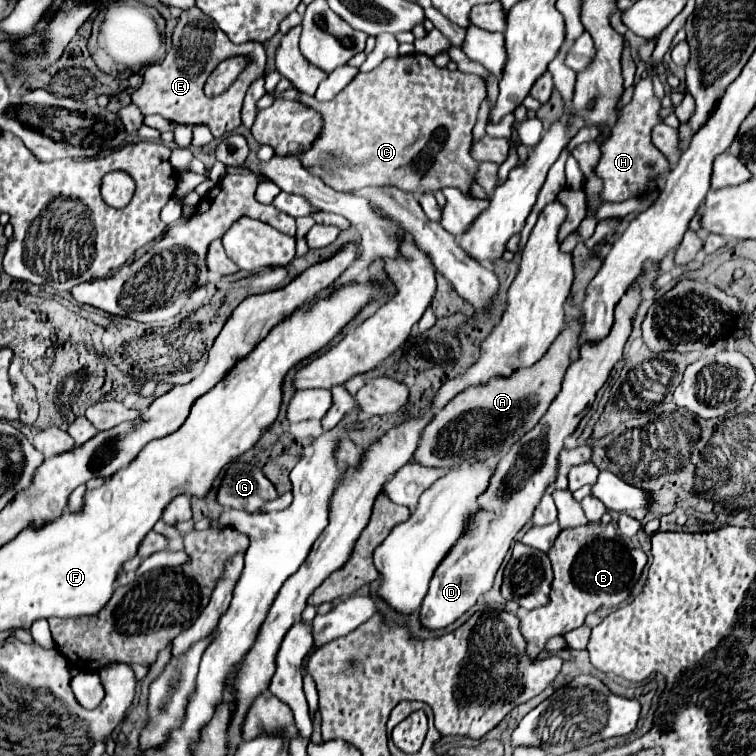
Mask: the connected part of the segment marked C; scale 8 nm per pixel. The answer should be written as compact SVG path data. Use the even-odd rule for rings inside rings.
M425 54L386 58L375 70L357 74L331 102L319 102L313 96L299 94L298 101L321 112L325 126L323 136L309 152L301 156L303 166L319 176L327 186L395 186L411 194L435 192L445 186L455 186L469 194L469 184L479 162L471 160L469 148L473 142L473 126L477 120L479 106L485 98L483 80L475 74L465 72L441 72L433 59ZM333 158L343 162L327 170L327 160Z

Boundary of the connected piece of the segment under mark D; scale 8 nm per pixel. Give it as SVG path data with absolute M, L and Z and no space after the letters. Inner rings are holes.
M649 264L647 272L617 304L615 324L607 340L603 340L603 344L597 344L597 348L583 348L583 352L579 352L579 360L573 360L571 366L567 368L567 374L561 384L561 392L555 396L545 416L539 420L539 424L533 430L529 430L519 442L515 442L509 448L509 452L497 462L495 476L491 478L491 488L487 488L483 500L479 500L479 504L483 504L483 516L479 516L475 524L471 524L471 532L467 532L467 536L463 536L463 540L455 544L451 556L447 556L447 560L439 564L435 576L429 582L429 592L419 612L423 628L427 630L447 628L457 618L461 618L471 606L475 606L481 594L491 590L493 578L515 534L529 522L545 488L553 484L557 478L559 452L563 450L563 440L575 432L577 424L593 404L599 388L607 382L613 364L621 360L623 346L631 334L631 318L635 316L635 310L641 302L641 290L645 286L653 286L657 274L659 270Z

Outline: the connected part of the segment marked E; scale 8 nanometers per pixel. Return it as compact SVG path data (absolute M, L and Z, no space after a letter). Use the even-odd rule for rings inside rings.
M189 8L181 12L179 24L173 30L171 36L171 50L167 52L165 60L161 64L149 64L143 74L143 84L131 94L131 102L141 110L143 116L159 114L165 120L173 124L205 124L209 126L211 134L215 138L221 138L223 134L235 130L241 126L241 106L243 96L251 84L251 80L263 76L265 70L265 48L263 44L247 42L247 44L231 44L227 40L225 32L215 26L209 16L203 16L199 8ZM213 24L213 26L207 26ZM233 56L245 56L249 58L249 64L243 68L243 72L237 76L237 80L225 90L225 94L219 96L205 96L203 86L209 78L209 74L219 66L219 62L233 58Z

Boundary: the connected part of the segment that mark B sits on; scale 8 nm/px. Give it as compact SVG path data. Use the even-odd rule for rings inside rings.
M595 522L561 530L553 546L547 550L547 556L555 574L551 584L551 600L547 606L531 610L525 618L521 618L519 624L519 632L527 642L527 656L533 660L539 656L541 648L551 636L563 636L579 628L591 610L601 606L615 608L627 600L647 560L643 550L629 550L625 546L623 538L617 534L617 528L611 522Z

